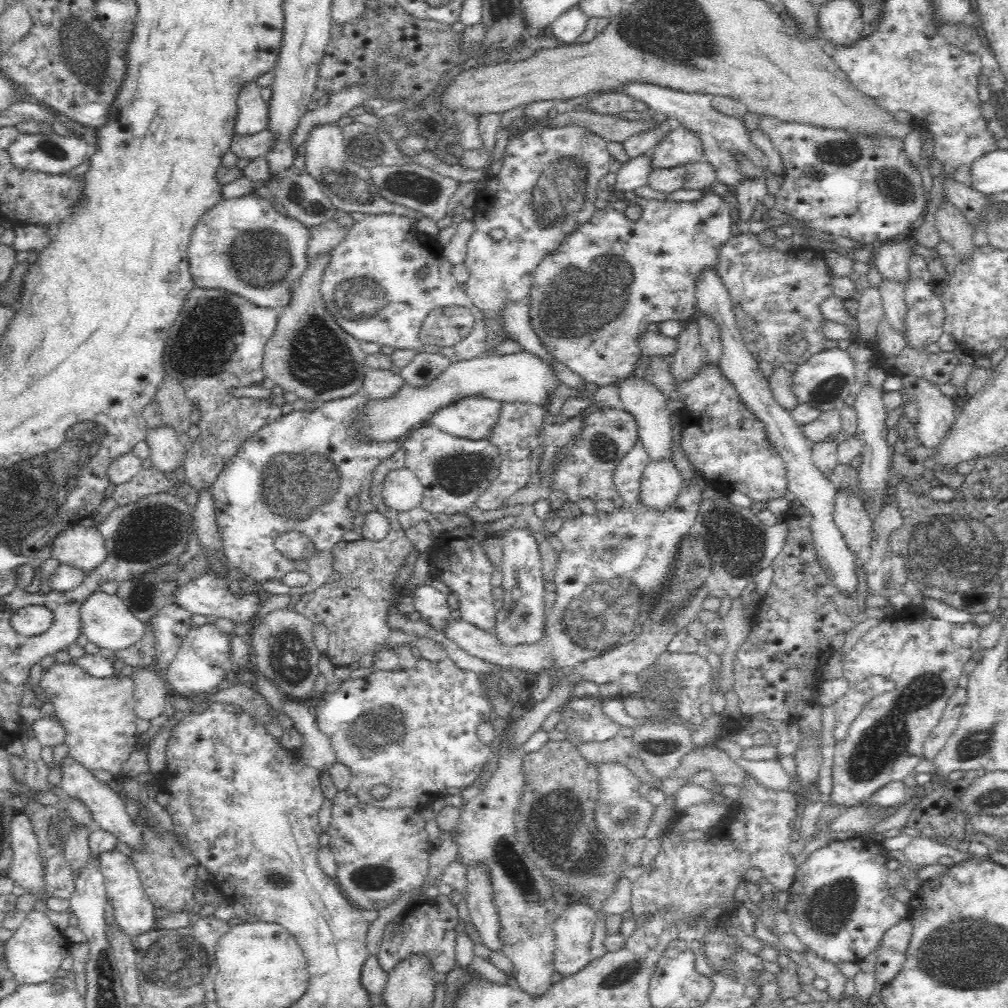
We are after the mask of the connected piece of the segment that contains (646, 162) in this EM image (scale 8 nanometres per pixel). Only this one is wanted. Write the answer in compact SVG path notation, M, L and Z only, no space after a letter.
M640 155L630 158L616 172L616 182L610 191L628 192L644 186L650 174L650 155Z

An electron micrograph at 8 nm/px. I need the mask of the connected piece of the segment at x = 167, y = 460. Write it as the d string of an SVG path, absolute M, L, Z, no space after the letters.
M160 426L148 429L145 442L150 448L148 463L164 474L171 474L183 466L187 449L180 442L174 429Z

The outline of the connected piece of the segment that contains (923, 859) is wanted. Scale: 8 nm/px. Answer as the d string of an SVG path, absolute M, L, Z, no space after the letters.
M919 835L913 837L912 842L903 848L903 852L908 858L908 862L925 866L936 864L940 856L949 856L954 863L970 860L972 856L964 849L955 849L949 846L938 844L934 839Z

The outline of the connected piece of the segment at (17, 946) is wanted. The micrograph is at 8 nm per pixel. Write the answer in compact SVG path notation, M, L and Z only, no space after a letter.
M33 908L22 925L13 932L13 936L1 943L3 960L19 986L42 984L56 977L67 953L67 941L54 929L48 916Z

